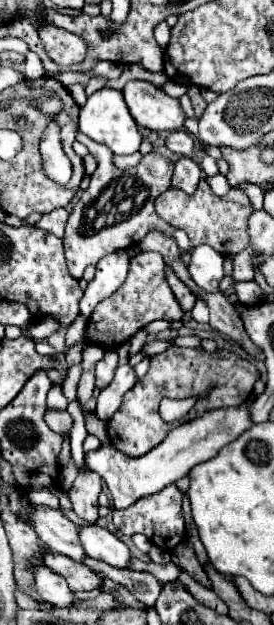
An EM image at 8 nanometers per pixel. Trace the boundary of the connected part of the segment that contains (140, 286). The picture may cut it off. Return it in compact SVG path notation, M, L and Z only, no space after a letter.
M141 252L139 256L135 256L129 262L129 274L127 274L127 280L121 284L121 288L113 296L109 296L97 304L97 308L93 310L93 314L87 322L83 340L79 340L75 346L71 346L67 350L65 360L69 366L79 364L81 350L85 344L97 344L103 350L115 350L123 342L127 342L137 330L145 328L153 320L175 322L181 318L183 318L183 310L179 308L179 304L167 284L167 278L165 278L163 256L159 252Z

